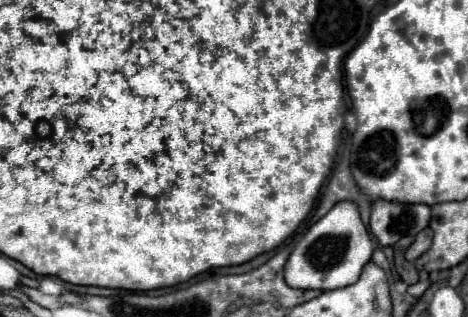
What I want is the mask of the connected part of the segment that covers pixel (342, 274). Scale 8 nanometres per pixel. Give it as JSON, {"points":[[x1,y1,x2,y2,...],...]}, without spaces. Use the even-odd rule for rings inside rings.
{"points":[[344,200,302,236,284,266,284,278,290,288,338,290,354,284,360,278,362,268,372,258,372,252,374,242,370,240,370,234,360,220,356,204]]}

